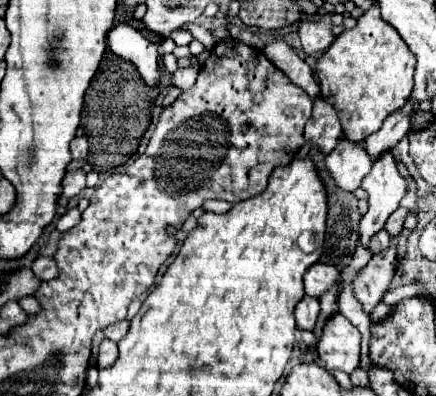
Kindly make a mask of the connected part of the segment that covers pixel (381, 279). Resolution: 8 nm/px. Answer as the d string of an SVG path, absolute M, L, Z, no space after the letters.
M400 234L392 236L390 246L386 250L382 250L378 256L372 256L372 260L364 266L364 270L358 274L358 278L354 282L356 298L362 302L362 306L368 314L372 314L376 304L382 300L382 296L390 288L390 282L396 274L398 240L400 240Z

